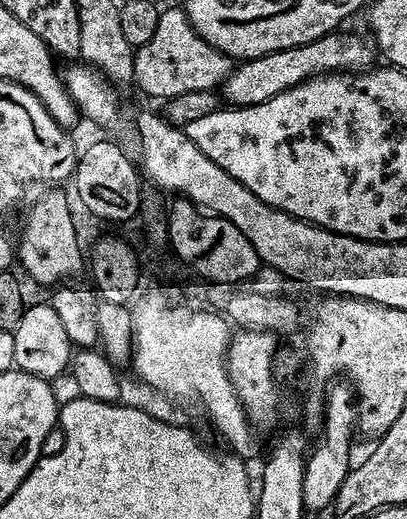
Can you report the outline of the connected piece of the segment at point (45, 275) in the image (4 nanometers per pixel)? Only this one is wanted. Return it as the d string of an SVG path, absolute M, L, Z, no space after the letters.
M47 190L32 206L23 220L23 229L17 232L17 260L39 284L58 286L70 281L85 268L85 252L79 249L79 232L75 229L75 216L63 190Z

